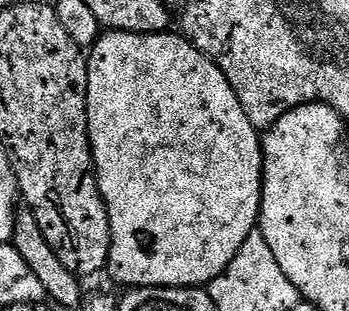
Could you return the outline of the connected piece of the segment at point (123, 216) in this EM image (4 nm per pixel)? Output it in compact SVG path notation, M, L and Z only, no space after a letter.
M106 31L99 36L96 44L92 46L88 53L88 99L86 100L86 120L90 123L90 150L94 153L94 168L98 174L98 186L102 189L102 198L106 200L106 206L110 212L110 226L112 227L112 244L110 244L110 264L109 272L114 272L114 277L120 284L126 285L130 289L192 289L195 287L209 286L211 281L216 280L220 274L229 267L232 259L236 259L236 255L240 251L240 247L244 247L248 235L252 235L254 229L259 228L260 218L262 216L262 137L259 130L254 128L252 122L248 119L248 115L244 111L244 107L240 103L240 99L236 95L236 91L232 87L232 83L228 83L228 79L224 75L224 71L210 57L206 57L201 53L191 41L186 40L185 36L179 35L177 32L167 31L164 33L115 33Z

